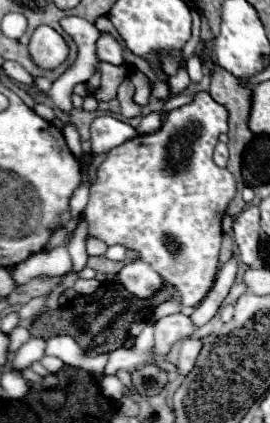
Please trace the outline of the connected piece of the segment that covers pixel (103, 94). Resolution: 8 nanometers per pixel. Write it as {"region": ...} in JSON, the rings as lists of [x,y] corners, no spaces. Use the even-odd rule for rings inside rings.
{"region":[[[107,61],[99,65],[101,73],[103,73],[103,83],[101,83],[101,89],[95,93],[95,97],[99,101],[109,101],[113,99],[117,87],[121,85],[123,79],[127,79],[131,75],[131,67],[127,63],[121,63],[121,65],[109,65]]]}

